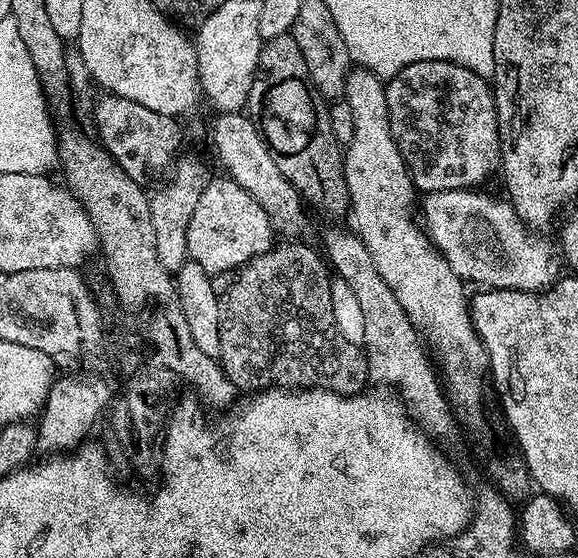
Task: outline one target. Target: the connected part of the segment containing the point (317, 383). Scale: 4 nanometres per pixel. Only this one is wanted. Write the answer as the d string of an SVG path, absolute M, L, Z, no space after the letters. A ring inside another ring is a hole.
M299 243L278 247L235 271L213 278L213 293L223 291L223 287L235 291L235 283L243 283L239 291L251 291L251 295L243 295L247 303L239 303L239 307L247 307L247 315L231 315L231 323L227 323L223 311L217 311L217 329L221 329L221 349L217 356L220 367L228 381L239 389L266 389L274 385L292 389L326 389L336 391L338 395L360 394L369 383L367 356L362 346L351 344L338 331L330 303L333 275L324 256L316 248L315 252Z

